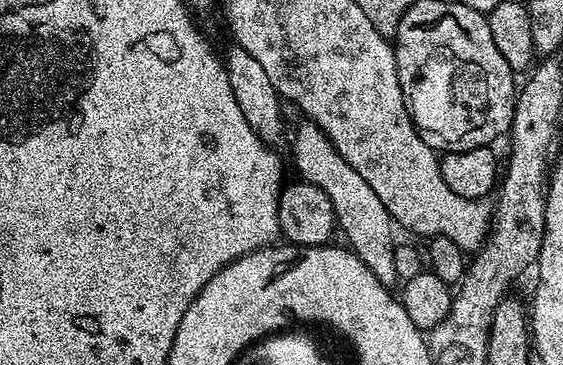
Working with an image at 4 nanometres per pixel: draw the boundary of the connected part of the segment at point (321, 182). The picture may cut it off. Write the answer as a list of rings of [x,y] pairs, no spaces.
[[[298,117],[297,131],[293,134],[293,162],[302,179],[315,184],[331,200],[333,217],[336,225],[345,233],[344,241],[348,249],[356,254],[367,268],[376,276],[384,286],[393,288],[398,285],[399,279],[395,270],[395,239],[393,230],[395,223],[393,217],[383,208],[383,200],[375,196],[371,184],[339,156],[339,152],[331,144],[331,140],[310,118]]]

